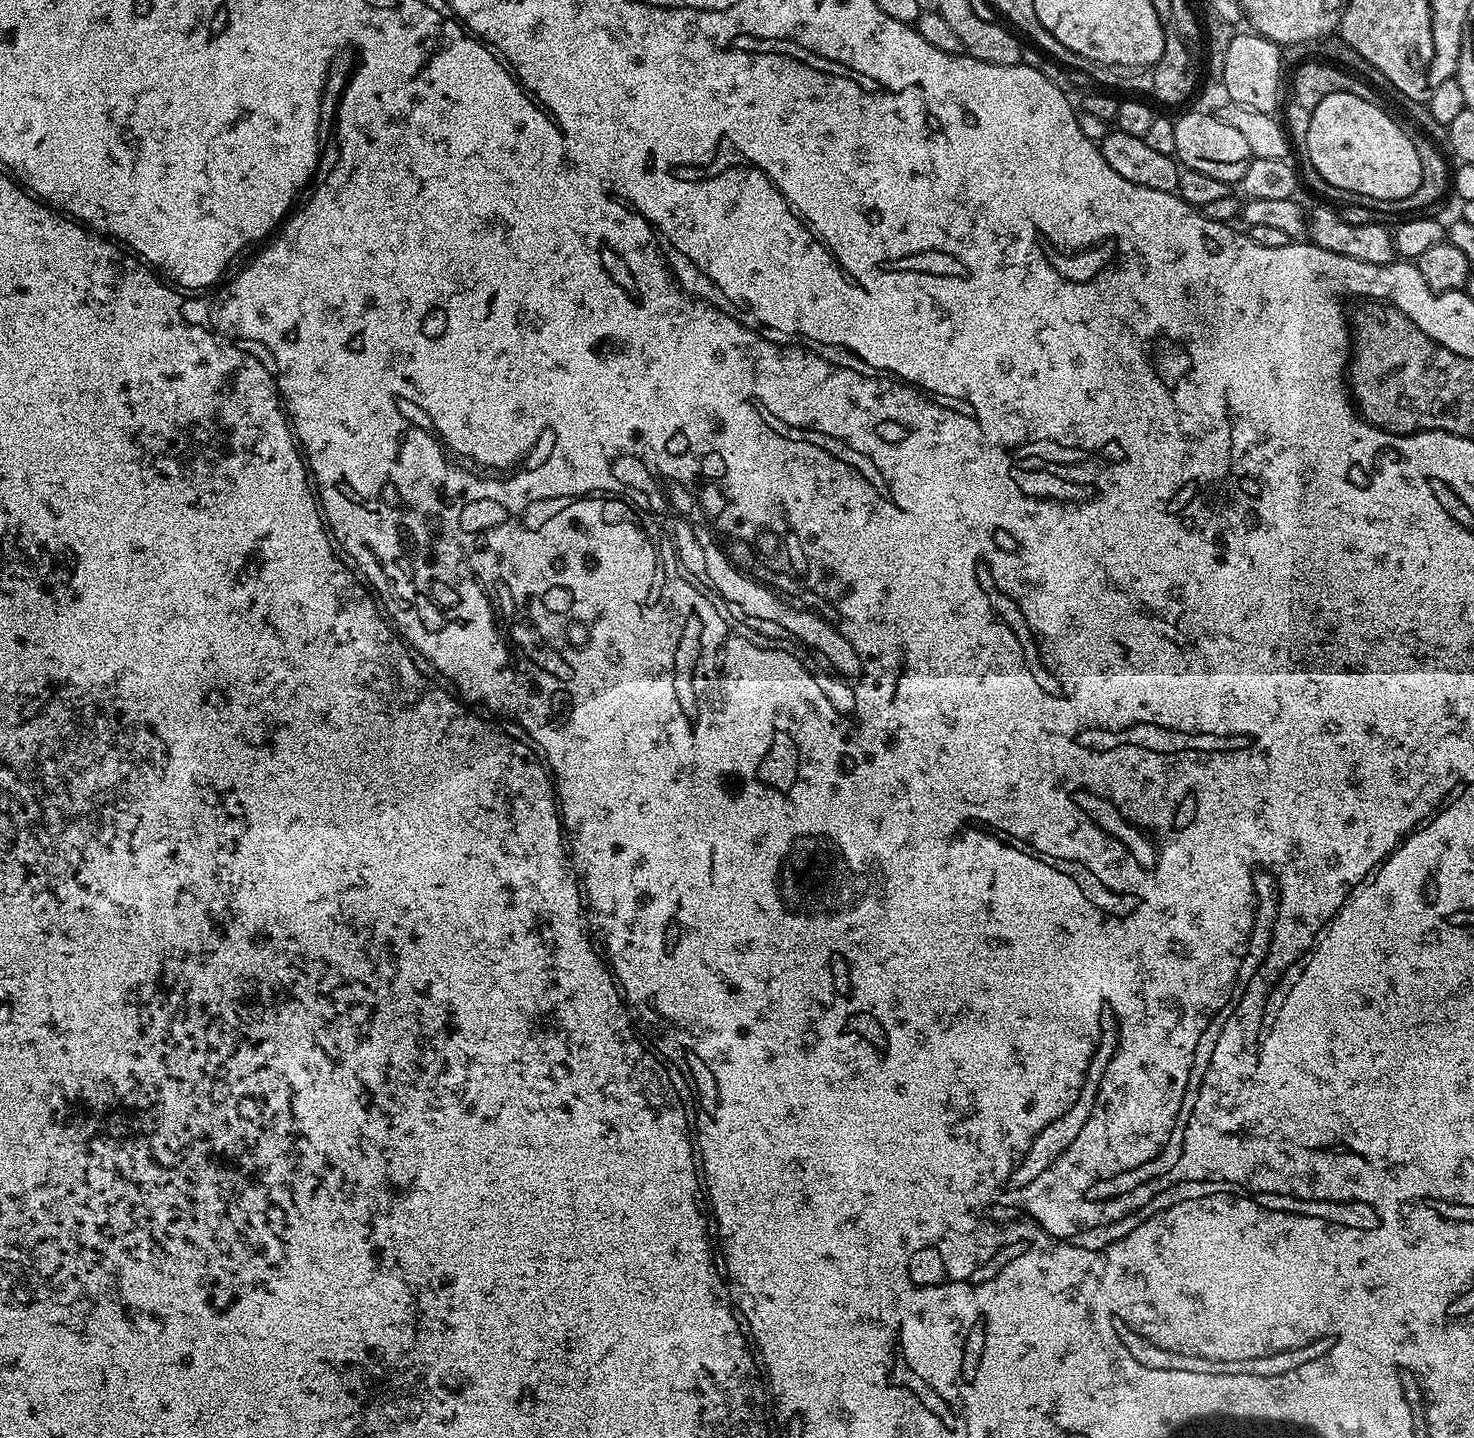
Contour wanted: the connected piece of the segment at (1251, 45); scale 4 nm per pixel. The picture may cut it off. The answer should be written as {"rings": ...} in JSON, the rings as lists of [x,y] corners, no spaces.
{"rings":[[[1245,30],[1233,35],[1226,49],[1226,74],[1224,75],[1223,95],[1234,104],[1251,106],[1254,110],[1275,113],[1281,107],[1280,95],[1286,92],[1285,61],[1282,59],[1281,45],[1267,40],[1257,32]]]}

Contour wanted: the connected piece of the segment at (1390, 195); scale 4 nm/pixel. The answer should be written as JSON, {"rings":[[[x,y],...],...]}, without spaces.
{"rings":[[[1349,92],[1326,94],[1322,102],[1311,105],[1312,117],[1310,130],[1307,131],[1303,151],[1308,151],[1306,160],[1330,183],[1341,190],[1367,194],[1379,200],[1396,200],[1410,198],[1418,190],[1422,176],[1422,162],[1418,158],[1416,140],[1404,133],[1404,128],[1388,112],[1383,112],[1368,96],[1359,96]]]}

